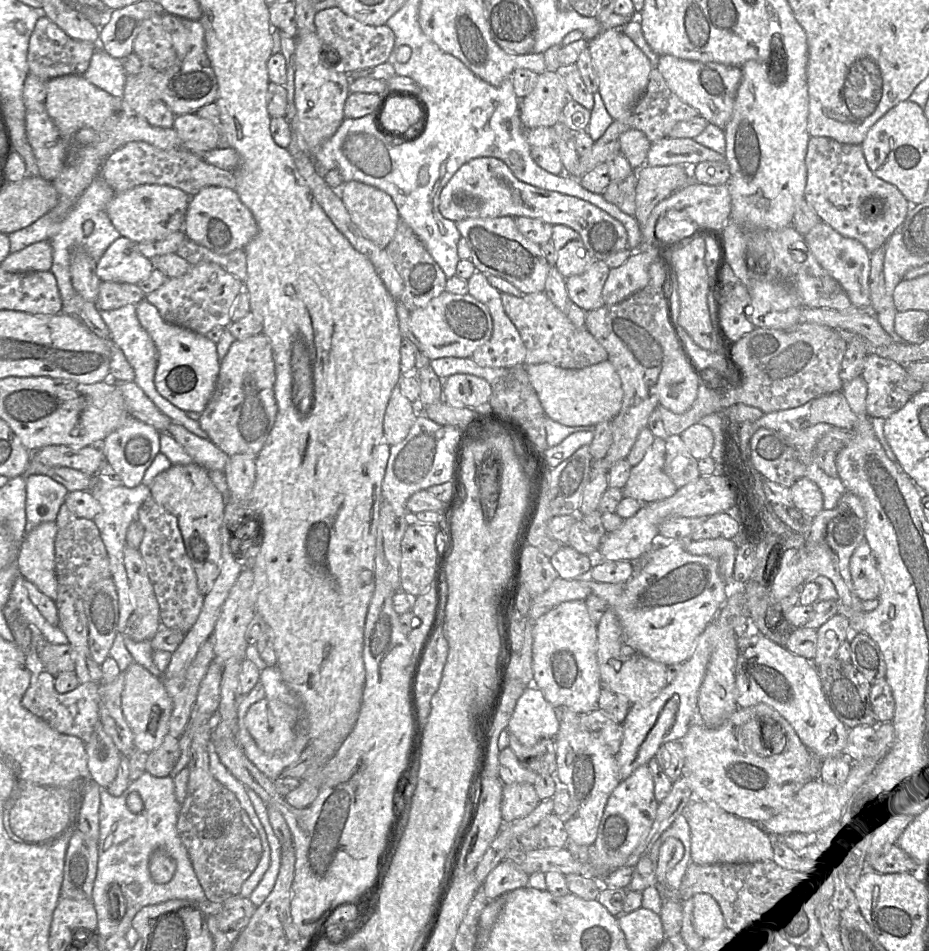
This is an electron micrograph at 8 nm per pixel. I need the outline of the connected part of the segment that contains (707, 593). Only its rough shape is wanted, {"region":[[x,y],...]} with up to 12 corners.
{"region":[[681,540],[626,582],[586,581],[628,646],[692,656],[729,597],[717,561]]}

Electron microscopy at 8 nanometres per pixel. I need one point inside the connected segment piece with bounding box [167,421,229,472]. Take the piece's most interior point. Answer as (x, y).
(204, 452)

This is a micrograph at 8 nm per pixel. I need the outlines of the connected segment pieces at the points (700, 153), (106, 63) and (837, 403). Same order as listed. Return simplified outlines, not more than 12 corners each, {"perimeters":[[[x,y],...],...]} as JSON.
{"perimeters":[[[694,138],[651,143],[647,166],[697,165],[726,158]],[[96,50],[84,78],[123,98],[122,60]],[[842,391],[812,399],[803,426],[854,429],[857,416]]]}

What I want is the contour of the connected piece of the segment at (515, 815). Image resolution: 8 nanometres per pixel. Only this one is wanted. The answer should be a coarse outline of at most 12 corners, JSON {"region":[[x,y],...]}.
{"region":[[533,784],[504,785],[504,823],[528,816],[540,799]]}

